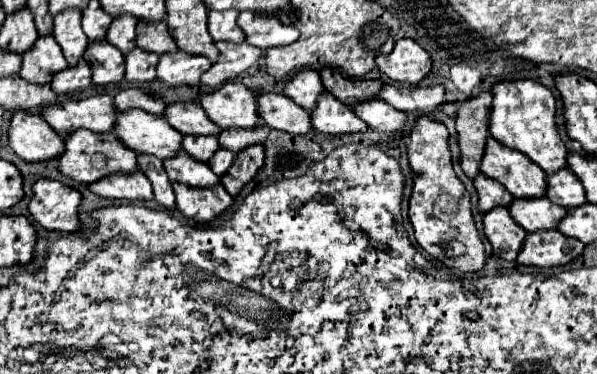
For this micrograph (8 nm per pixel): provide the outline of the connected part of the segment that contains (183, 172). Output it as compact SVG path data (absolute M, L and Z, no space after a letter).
M185 150L169 160L163 160L163 166L171 182L187 184L191 188L211 188L219 184L219 176L215 176L207 164L193 162Z

